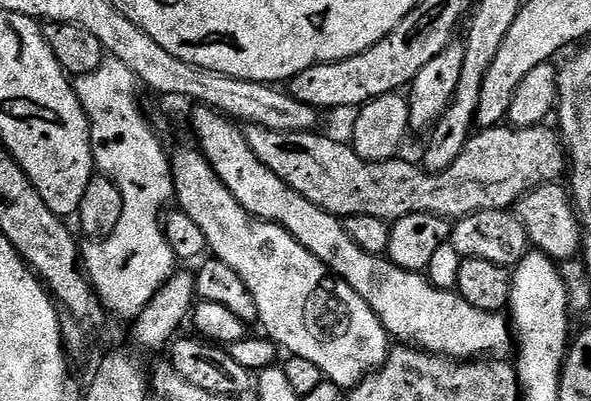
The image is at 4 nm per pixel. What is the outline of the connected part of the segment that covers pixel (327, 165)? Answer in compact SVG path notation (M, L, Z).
M249 124L243 129L246 142L254 152L254 158L262 162L290 190L302 194L306 202L314 202L324 212L331 216L369 216L395 222L406 218L415 212L442 216L455 222L462 216L469 216L482 210L502 208L511 209L530 190L543 184L550 184L561 179L560 175L566 172L566 149L557 133L548 129L548 126L538 128L514 128L511 126L497 126L485 128L469 136L462 154L454 161L450 170L430 174L423 167L411 164L408 160L393 158L382 164L372 164L368 160L358 158L352 149L351 143L340 140L331 140L328 136L319 136L319 131L308 132L278 132L262 129L258 125Z

